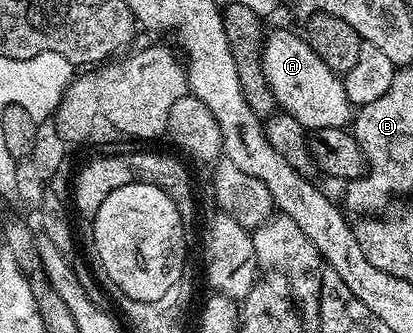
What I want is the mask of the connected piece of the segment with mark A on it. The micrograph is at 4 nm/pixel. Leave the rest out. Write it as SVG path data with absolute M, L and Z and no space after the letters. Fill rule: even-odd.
M275 31L272 35L270 32L266 36L262 52L262 76L278 106L286 114L297 117L297 121L301 121L303 127L316 131L330 127L347 127L352 122L353 108L343 88L342 78L336 72L331 71L329 65L321 61L321 57L317 57L317 53L307 44L302 34L294 35L291 31Z

